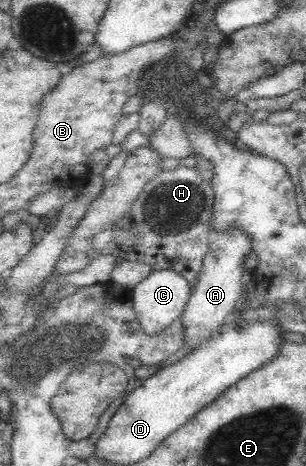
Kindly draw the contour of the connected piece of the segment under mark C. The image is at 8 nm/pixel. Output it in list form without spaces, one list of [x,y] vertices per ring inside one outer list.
[[[154,270],[133,288],[132,301],[136,321],[147,336],[160,336],[183,314],[192,286],[178,272]]]

